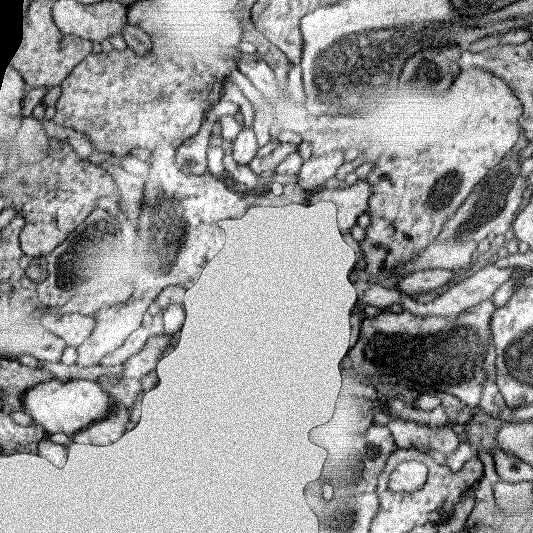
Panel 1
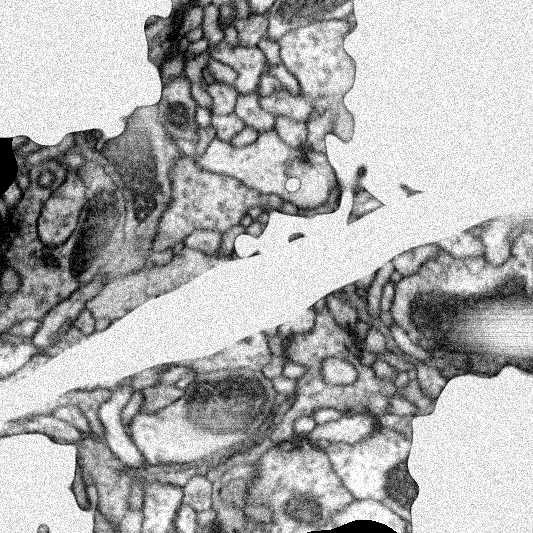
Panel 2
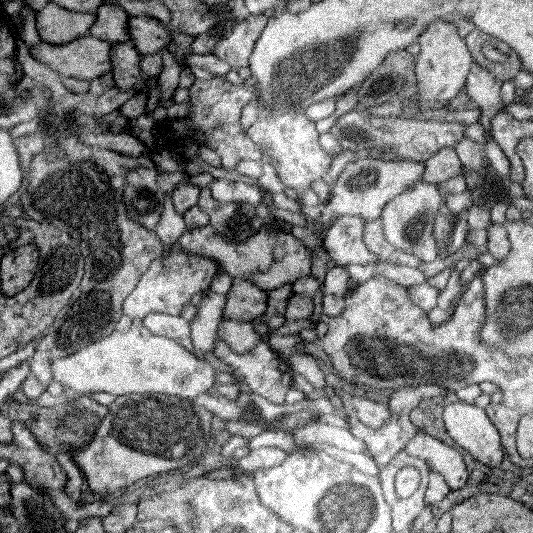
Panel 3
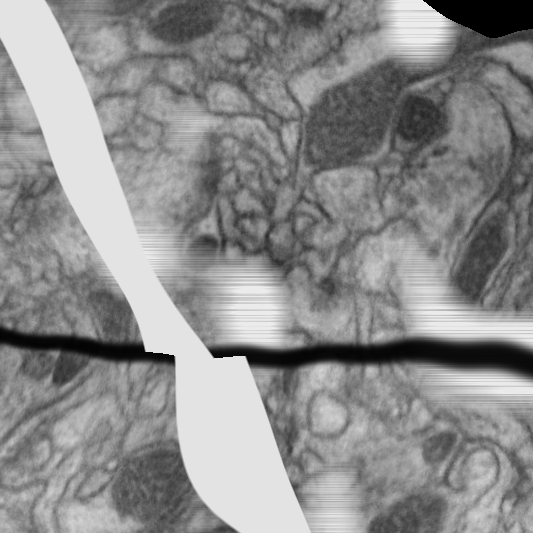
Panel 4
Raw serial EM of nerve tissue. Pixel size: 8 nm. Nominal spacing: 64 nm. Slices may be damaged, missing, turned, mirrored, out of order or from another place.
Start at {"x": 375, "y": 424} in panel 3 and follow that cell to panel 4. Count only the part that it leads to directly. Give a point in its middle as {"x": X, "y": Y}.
{"x": 418, "y": 418}

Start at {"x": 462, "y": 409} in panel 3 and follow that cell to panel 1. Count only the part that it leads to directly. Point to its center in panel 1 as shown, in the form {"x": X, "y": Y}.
{"x": 517, "y": 499}

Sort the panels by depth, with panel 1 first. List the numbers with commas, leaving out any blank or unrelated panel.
1, 4, 2, 3

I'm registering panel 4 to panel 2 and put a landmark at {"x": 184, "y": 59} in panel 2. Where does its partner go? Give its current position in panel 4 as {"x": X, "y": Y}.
{"x": 214, "y": 189}

